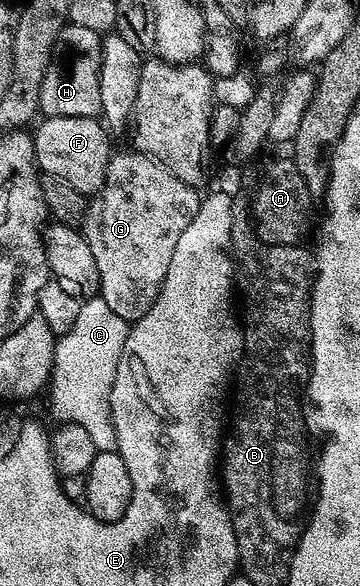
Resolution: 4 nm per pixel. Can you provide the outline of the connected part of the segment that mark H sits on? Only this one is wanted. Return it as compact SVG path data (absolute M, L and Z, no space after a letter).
M71 23L62 27L40 88L40 113L44 117L96 117L99 114L102 103L102 95L98 95L101 40L101 34L90 31L90 27Z

